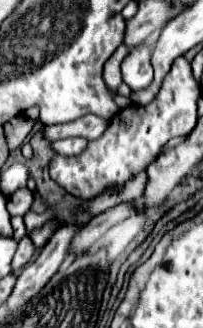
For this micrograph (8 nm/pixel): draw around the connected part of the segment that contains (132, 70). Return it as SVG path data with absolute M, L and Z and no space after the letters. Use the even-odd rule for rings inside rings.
M137 46L129 52L129 56L121 64L123 82L133 90L139 92L147 88L153 80L153 68L151 68L151 50L149 46Z

